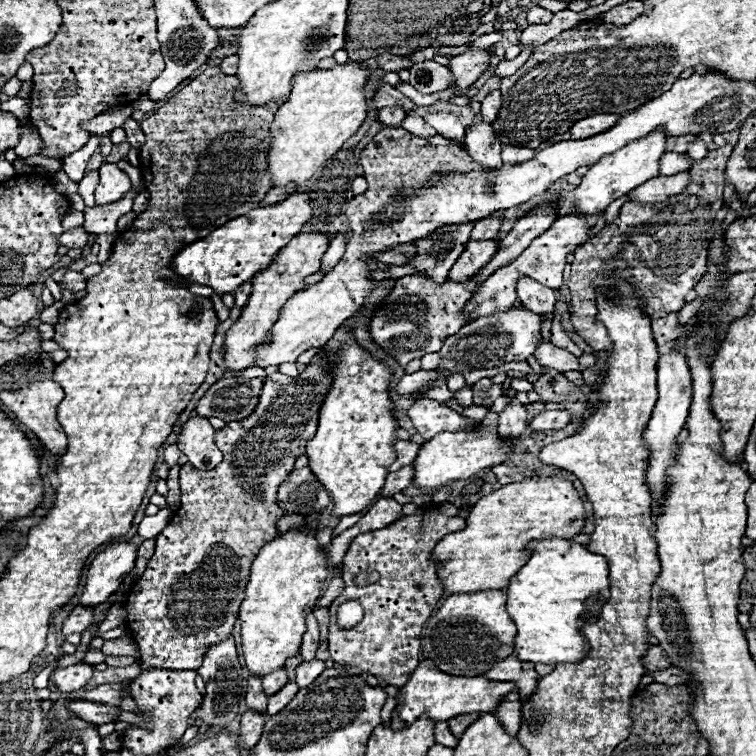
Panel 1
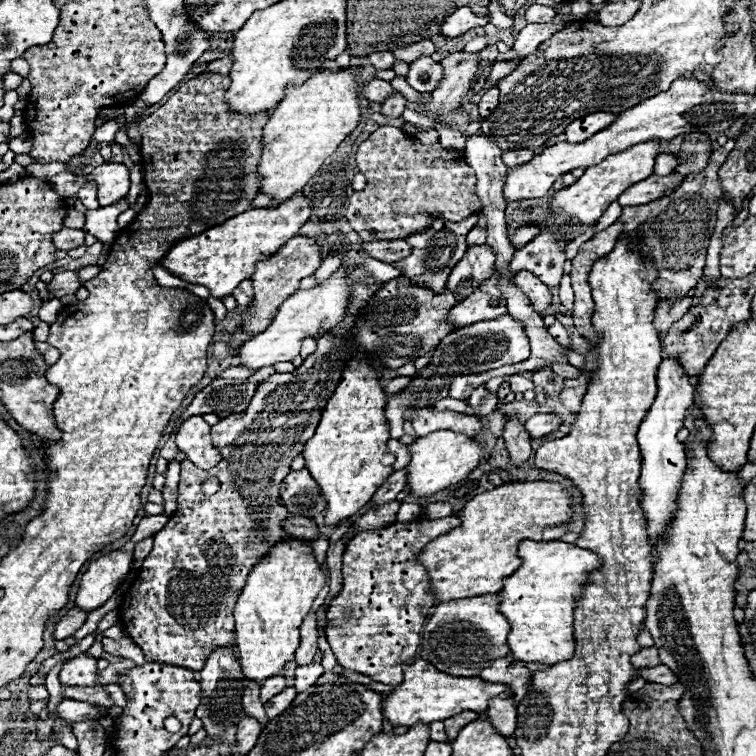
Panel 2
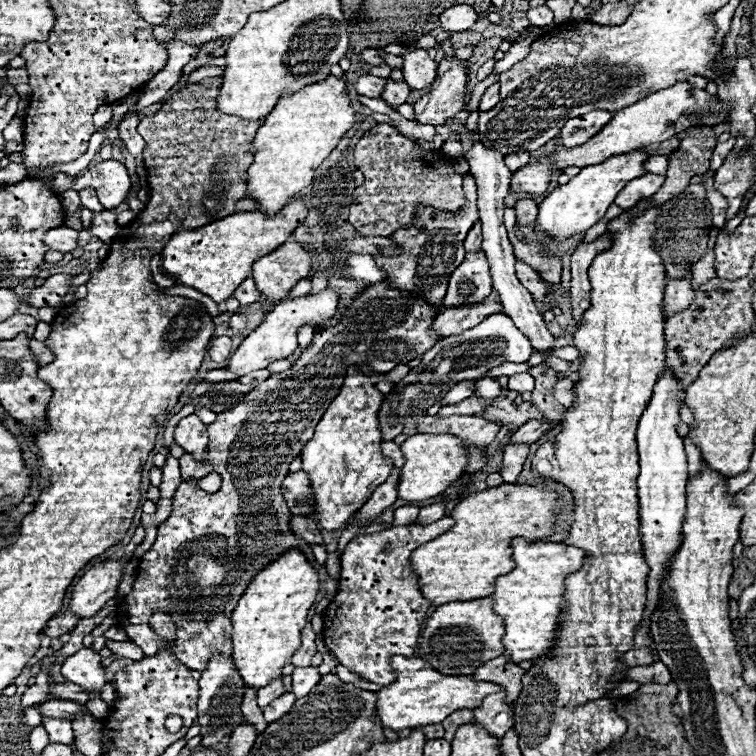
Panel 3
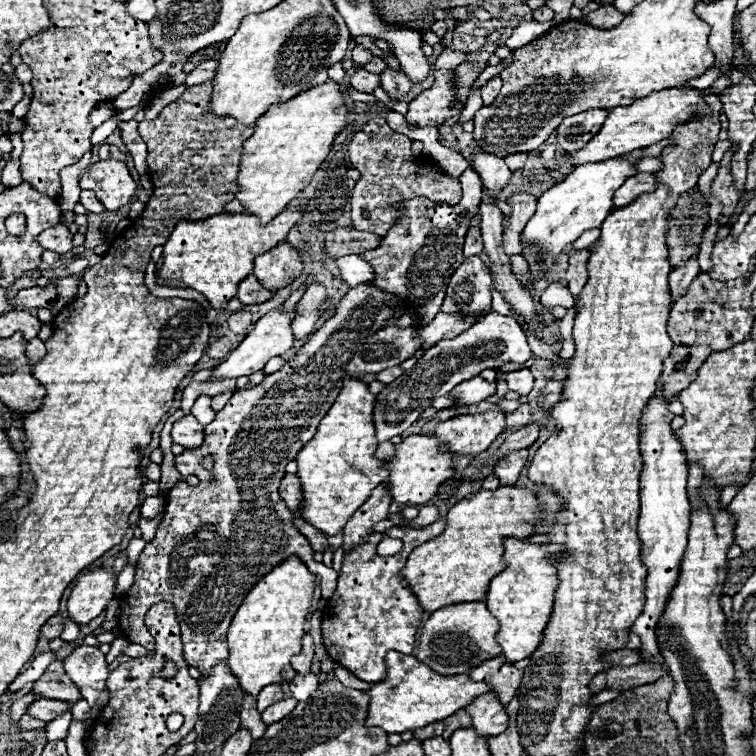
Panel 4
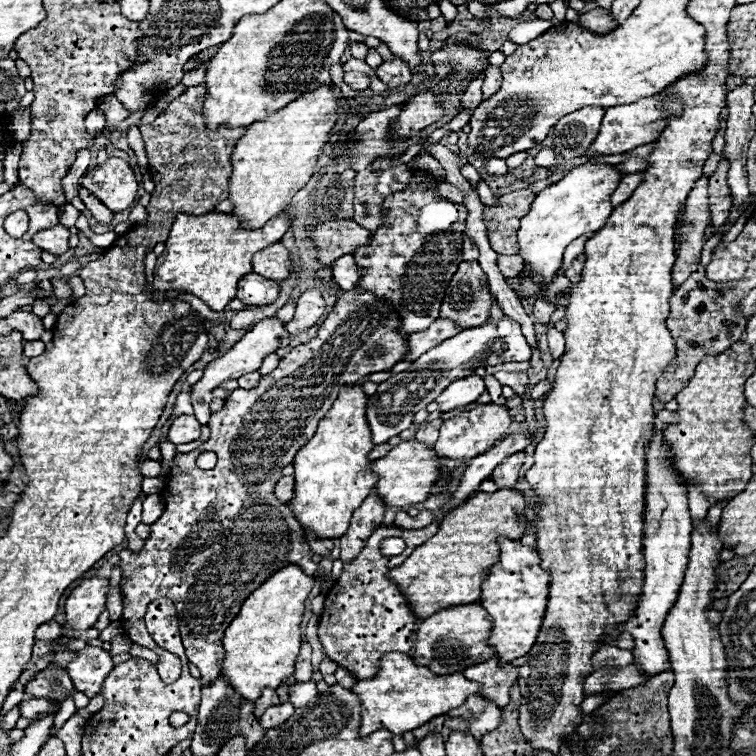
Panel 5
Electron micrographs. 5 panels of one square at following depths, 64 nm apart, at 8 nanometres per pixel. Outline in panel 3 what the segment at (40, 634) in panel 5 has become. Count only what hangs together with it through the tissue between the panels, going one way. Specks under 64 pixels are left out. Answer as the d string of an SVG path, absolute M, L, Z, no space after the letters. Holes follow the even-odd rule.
M68 610L66 614L56 616L56 618L52 618L52 620L48 622L46 636L50 636L50 638L60 638L60 636L64 636L64 634L72 632L78 624L80 624L80 620L74 616L74 612L70 612L70 610Z

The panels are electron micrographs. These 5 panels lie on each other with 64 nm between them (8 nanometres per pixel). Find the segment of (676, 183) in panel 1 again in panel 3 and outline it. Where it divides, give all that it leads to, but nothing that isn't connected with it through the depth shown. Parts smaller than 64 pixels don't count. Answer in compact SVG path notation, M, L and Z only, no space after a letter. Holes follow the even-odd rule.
M644 174L636 180L632 180L624 190L618 192L614 204L628 210L632 208L634 204L638 204L640 200L646 200L650 196L654 196L654 192L658 192L658 188L664 184L664 176L656 176L656 174Z

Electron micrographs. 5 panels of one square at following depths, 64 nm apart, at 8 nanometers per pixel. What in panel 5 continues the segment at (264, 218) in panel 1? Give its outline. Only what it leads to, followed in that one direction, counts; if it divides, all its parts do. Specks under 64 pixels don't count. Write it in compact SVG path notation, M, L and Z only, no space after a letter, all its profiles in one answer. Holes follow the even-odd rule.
M210 212L204 216L180 214L166 240L166 250L158 258L154 270L156 290L182 290L198 296L214 312L222 312L230 300L236 298L238 280L252 272L252 254L282 240L292 224L292 214L278 214L262 228L240 228L240 218L234 214Z

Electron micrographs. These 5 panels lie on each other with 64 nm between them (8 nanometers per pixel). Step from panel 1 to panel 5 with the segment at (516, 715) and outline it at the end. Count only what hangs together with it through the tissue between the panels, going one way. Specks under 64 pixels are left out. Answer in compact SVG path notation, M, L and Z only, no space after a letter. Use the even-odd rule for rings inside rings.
M474 694L470 696L470 700L466 700L466 704L462 704L462 708L454 708L450 716L466 718L470 722L470 732L474 734L474 738L482 738L486 732L498 728L502 710L492 700Z

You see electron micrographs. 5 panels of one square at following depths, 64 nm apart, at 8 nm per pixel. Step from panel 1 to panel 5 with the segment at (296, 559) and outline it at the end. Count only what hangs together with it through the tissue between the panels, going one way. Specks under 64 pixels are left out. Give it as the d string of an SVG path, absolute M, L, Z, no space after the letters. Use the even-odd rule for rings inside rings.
M280 568L246 598L238 616L226 628L222 640L226 650L222 676L230 680L234 690L240 692L244 700L256 702L264 688L278 688L286 676L294 674L294 660L302 642L300 624L312 586L314 578L306 576L302 568Z

